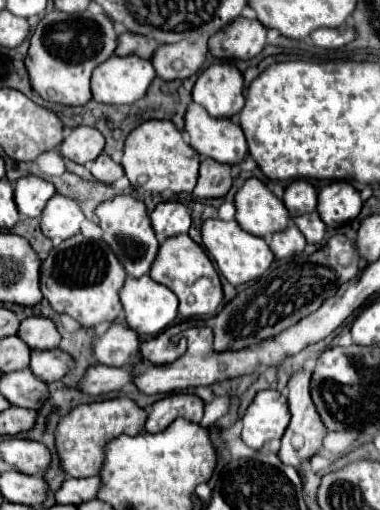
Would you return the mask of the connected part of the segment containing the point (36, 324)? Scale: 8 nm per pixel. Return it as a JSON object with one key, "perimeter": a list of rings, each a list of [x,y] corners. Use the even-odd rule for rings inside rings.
{"perimeter":[[[28,317],[22,321],[18,337],[32,349],[56,349],[60,345],[60,333],[56,325],[46,317]]]}

